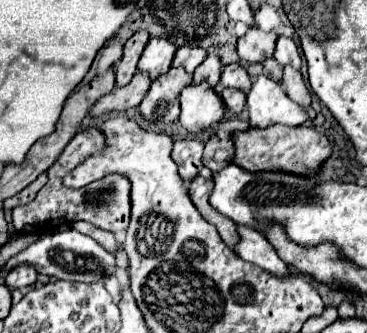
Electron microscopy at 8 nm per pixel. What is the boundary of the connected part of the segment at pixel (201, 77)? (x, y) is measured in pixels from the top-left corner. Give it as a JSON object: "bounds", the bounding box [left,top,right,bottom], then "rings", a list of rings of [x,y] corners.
{"bounds":[193,55,223,87],"rings":[[[207,55],[207,59],[195,69],[195,73],[193,73],[193,83],[201,83],[201,81],[207,81],[207,83],[211,83],[213,87],[219,83],[219,79],[221,79],[221,69],[223,69],[223,65],[221,65],[221,59],[217,59],[217,55]]]}

